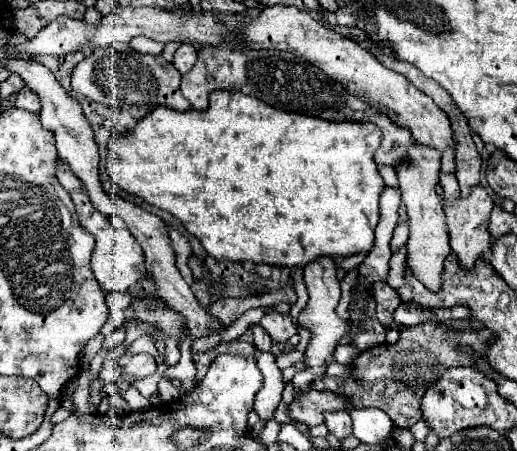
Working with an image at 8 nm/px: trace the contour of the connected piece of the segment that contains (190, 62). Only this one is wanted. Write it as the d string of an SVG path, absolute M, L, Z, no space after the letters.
M182 44L182 46L176 50L172 64L176 66L176 70L178 70L180 74L186 74L186 72L194 66L194 62L196 62L196 50L194 50L194 46Z

